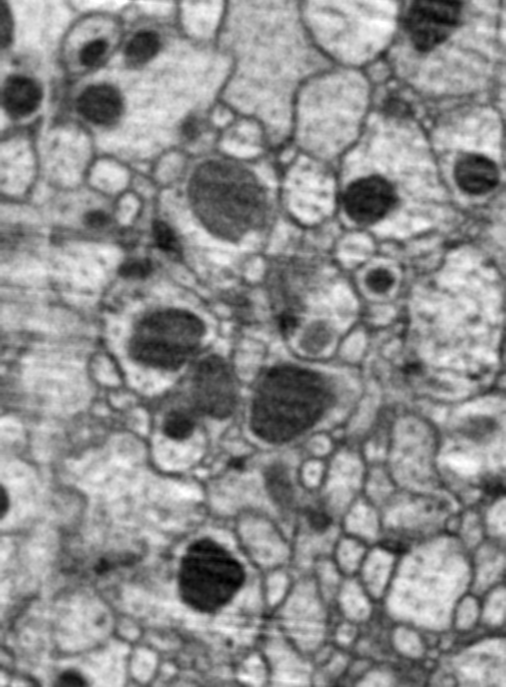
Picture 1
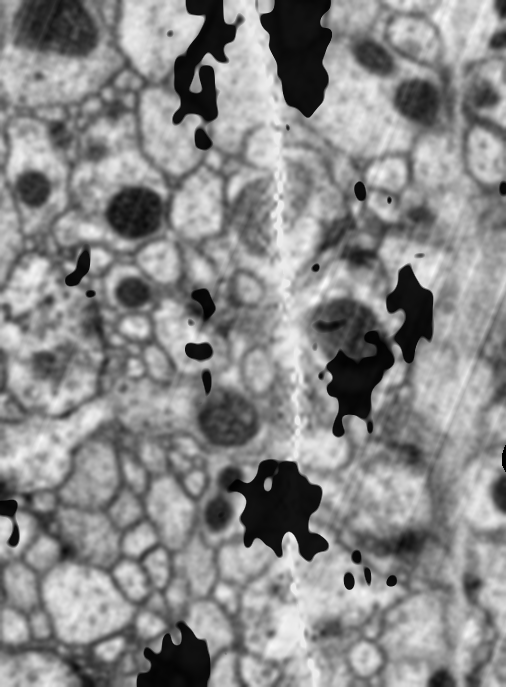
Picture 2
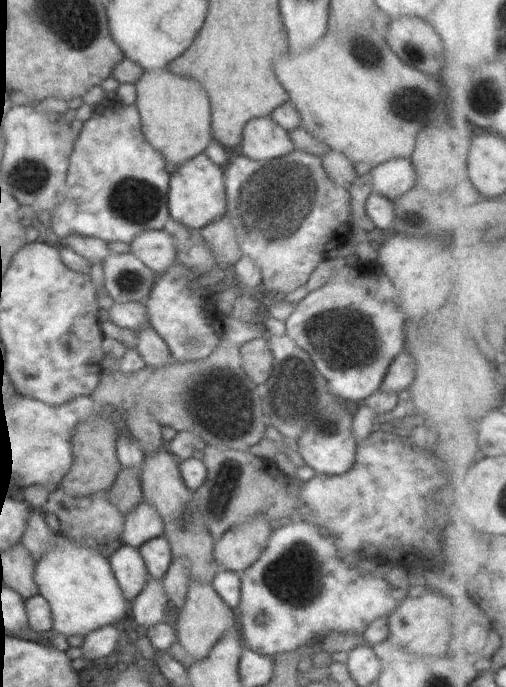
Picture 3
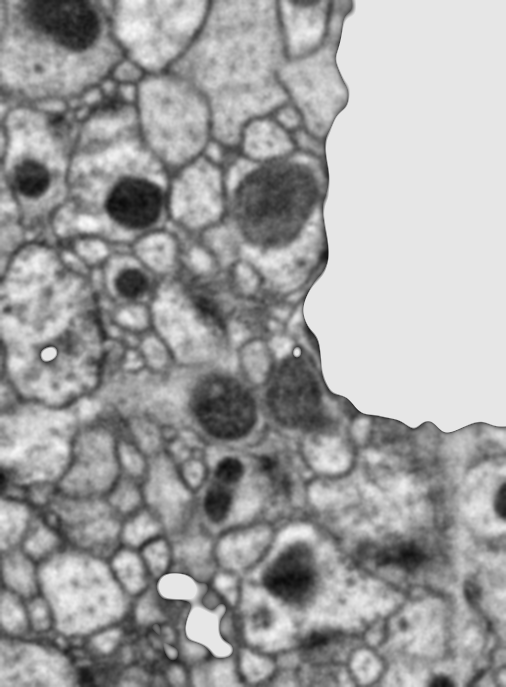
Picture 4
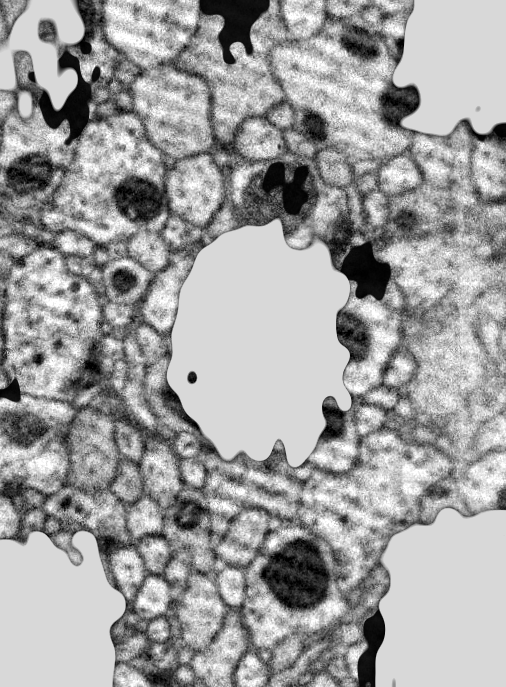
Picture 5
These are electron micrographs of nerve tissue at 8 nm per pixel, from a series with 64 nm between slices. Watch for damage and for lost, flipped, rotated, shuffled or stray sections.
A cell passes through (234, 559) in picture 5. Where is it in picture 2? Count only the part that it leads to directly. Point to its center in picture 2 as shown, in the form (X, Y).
(238, 564)

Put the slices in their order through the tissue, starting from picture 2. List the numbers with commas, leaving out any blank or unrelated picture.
2, 4, 3, 1, 5

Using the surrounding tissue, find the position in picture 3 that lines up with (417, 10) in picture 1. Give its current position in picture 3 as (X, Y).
(88, 10)

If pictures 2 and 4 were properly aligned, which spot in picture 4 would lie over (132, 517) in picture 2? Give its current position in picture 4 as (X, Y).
(131, 509)

